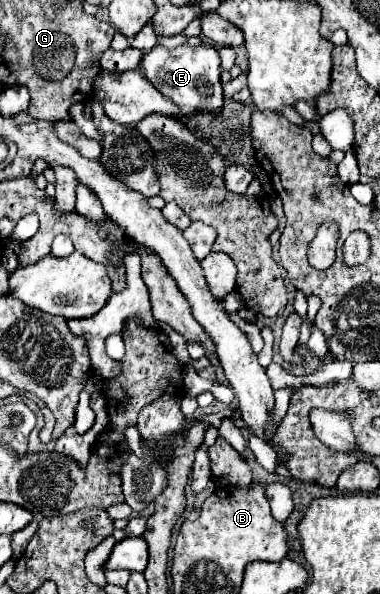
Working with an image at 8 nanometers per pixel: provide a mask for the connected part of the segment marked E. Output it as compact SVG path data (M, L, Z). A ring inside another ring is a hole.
M156 45L150 49L142 61L140 67L144 71L144 77L152 81L152 85L168 99L172 99L184 113L208 109L218 113L222 109L222 83L220 83L220 57L212 45L180 45L176 49L166 49L162 45Z

